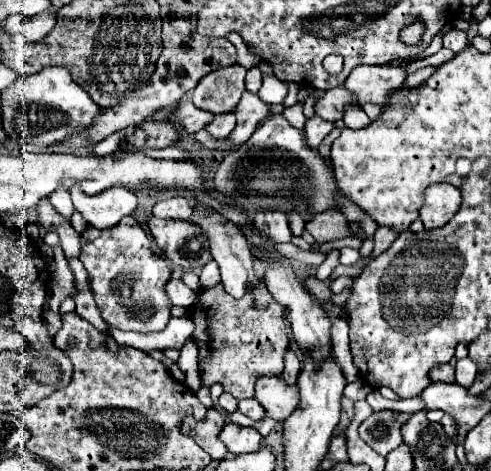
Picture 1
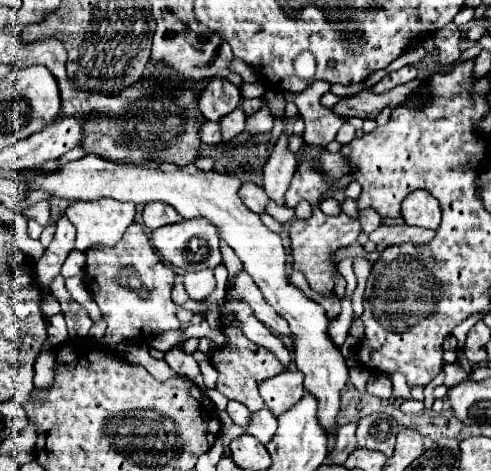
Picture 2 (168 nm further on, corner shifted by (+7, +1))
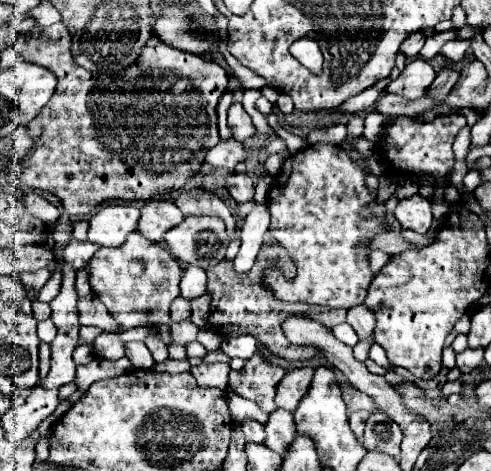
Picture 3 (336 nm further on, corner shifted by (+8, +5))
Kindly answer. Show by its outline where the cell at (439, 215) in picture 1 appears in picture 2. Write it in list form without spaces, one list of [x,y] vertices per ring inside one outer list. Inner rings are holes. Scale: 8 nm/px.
[[[411,192],[403,204],[401,204],[401,218],[409,226],[419,226],[419,228],[431,228],[437,230],[441,222],[441,208],[429,192]]]

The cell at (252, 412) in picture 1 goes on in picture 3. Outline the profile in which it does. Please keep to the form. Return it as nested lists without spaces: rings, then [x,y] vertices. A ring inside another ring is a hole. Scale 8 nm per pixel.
[[[276,410],[270,414],[268,422],[264,424],[266,432],[266,446],[278,454],[284,454],[286,448],[292,444],[296,436],[296,426],[294,426],[294,416],[292,412],[286,410]]]

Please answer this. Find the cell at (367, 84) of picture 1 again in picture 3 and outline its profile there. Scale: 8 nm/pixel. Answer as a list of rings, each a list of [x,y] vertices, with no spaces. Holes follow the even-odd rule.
[[[414,58],[406,64],[406,68],[400,72],[400,78],[396,82],[390,82],[386,90],[392,90],[392,92],[400,92],[402,96],[414,100],[418,96],[424,94],[426,88],[430,88],[432,80],[436,78],[436,72],[434,68],[422,60],[422,58]],[[398,82],[400,82],[400,88],[398,88]]]

